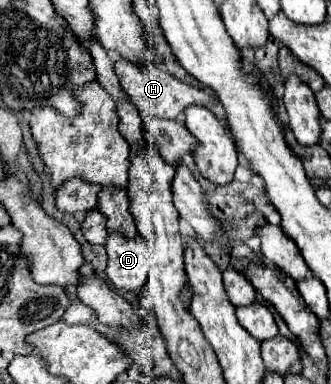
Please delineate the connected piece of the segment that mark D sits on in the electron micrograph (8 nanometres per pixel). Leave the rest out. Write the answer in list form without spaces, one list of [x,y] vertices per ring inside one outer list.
[[[110,233],[106,241],[108,267],[106,277],[118,291],[142,295],[150,271],[152,245],[144,237],[124,239],[120,233]]]

